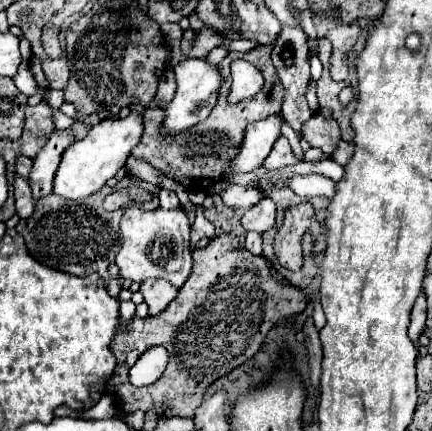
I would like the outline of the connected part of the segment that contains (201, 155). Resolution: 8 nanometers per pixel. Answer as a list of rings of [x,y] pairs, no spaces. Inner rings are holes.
[[[257,46],[257,48],[249,50],[249,52],[229,52],[223,58],[223,62],[217,66],[217,70],[219,70],[219,74],[223,78],[223,84],[227,84],[227,92],[229,92],[229,84],[231,84],[231,78],[228,78],[229,60],[235,60],[235,58],[249,60],[255,68],[259,68],[263,72],[265,84],[263,84],[261,92],[257,96],[253,96],[251,100],[239,102],[235,106],[227,104],[227,94],[219,94],[217,104],[215,104],[213,112],[209,114],[209,118],[199,122],[191,130],[179,134],[179,138],[175,138],[173,144],[163,144],[161,138],[159,138],[159,122],[163,120],[163,110],[161,108],[147,108],[143,112],[143,124],[145,124],[143,138],[133,148],[133,156],[149,162],[151,166],[161,170],[171,180],[185,186],[187,190],[207,190],[213,182],[221,180],[223,170],[227,170],[227,158],[231,158],[231,154],[235,154],[235,146],[239,146],[245,126],[255,122],[255,120],[275,116],[281,110],[283,88],[279,86],[279,78],[275,74],[275,68],[273,68],[269,54],[271,54],[271,46]]]

